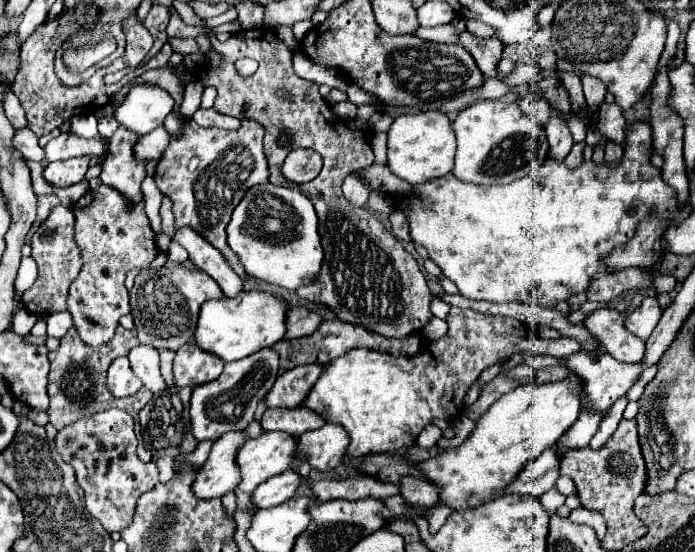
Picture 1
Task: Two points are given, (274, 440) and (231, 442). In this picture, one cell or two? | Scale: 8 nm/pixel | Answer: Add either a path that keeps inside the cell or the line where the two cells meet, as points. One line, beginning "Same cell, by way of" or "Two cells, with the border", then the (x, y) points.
Two cells, with the border (238, 488), (238, 485), (242, 482), (242, 470), (238, 465), (238, 461), (236, 461), (236, 457), (242, 445), (249, 439)

